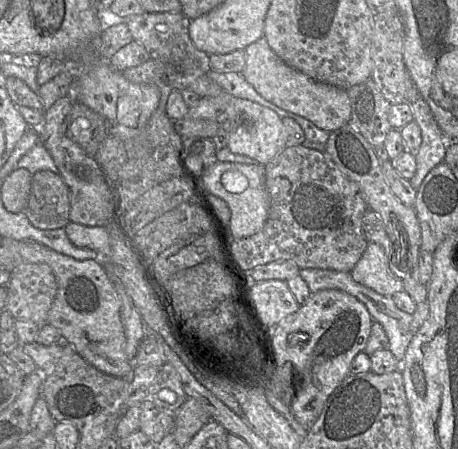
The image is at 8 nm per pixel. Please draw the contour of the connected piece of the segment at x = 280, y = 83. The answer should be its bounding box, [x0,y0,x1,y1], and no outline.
[242,36,351,132]

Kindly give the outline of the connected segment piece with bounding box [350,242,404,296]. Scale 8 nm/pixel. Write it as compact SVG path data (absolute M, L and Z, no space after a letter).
M368 242L350 274L354 281L384 296L404 290L402 279L390 269L383 247L374 242Z

